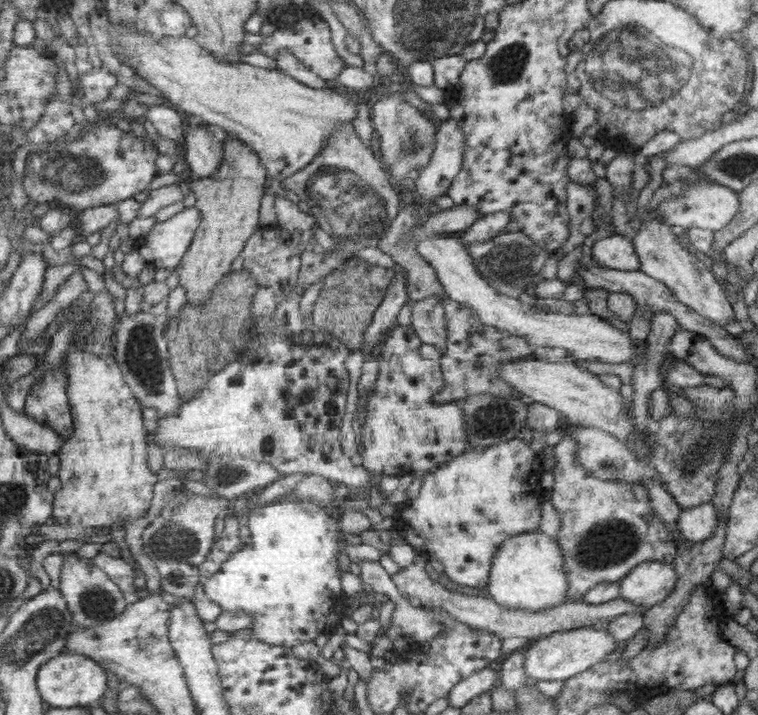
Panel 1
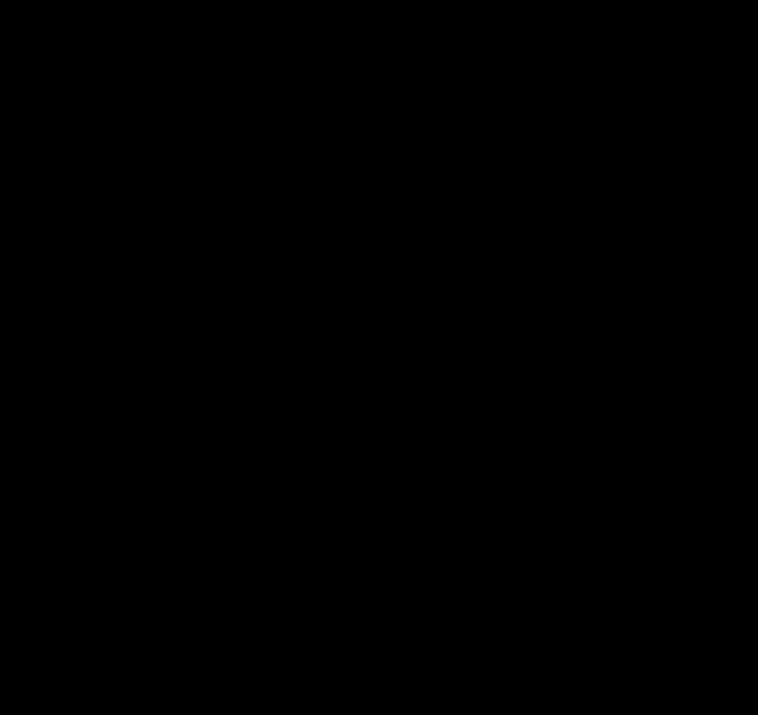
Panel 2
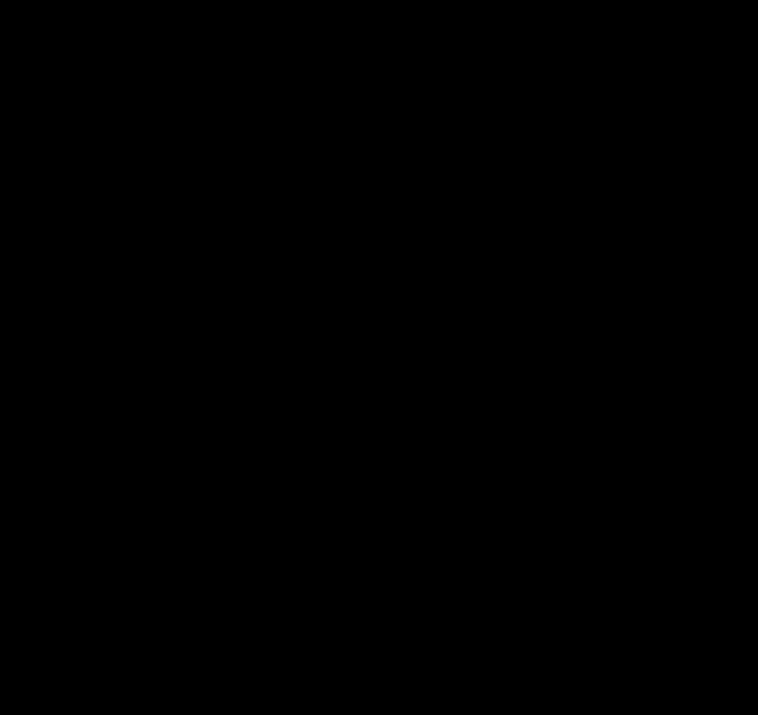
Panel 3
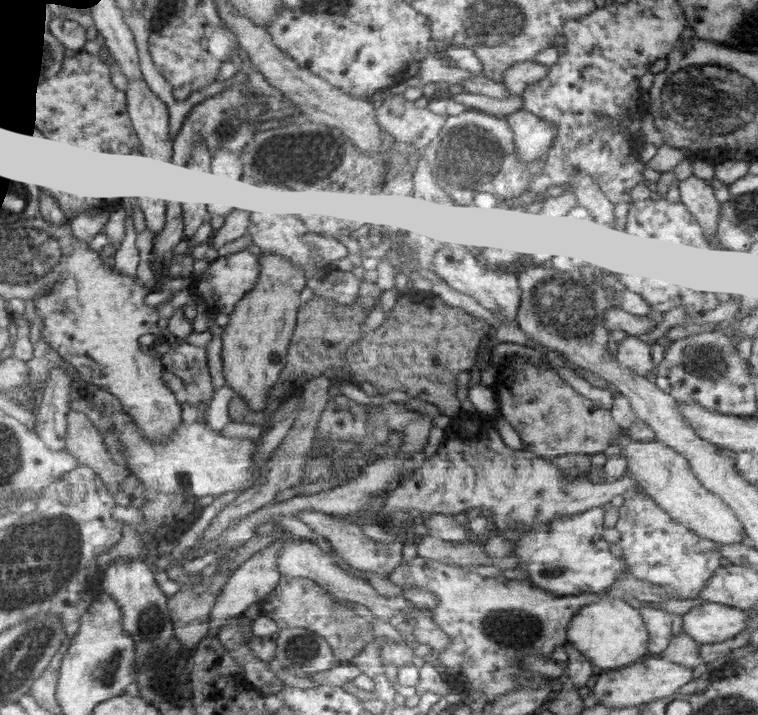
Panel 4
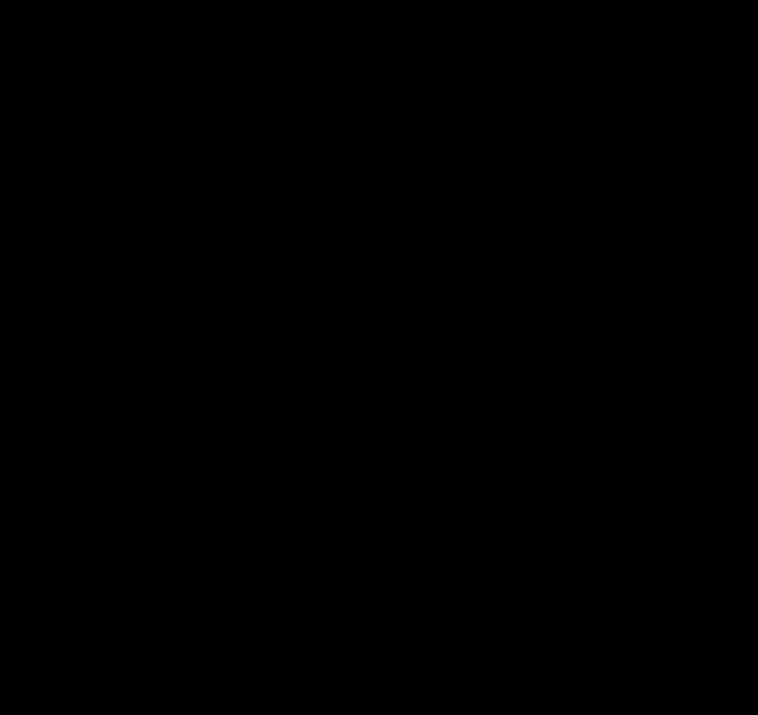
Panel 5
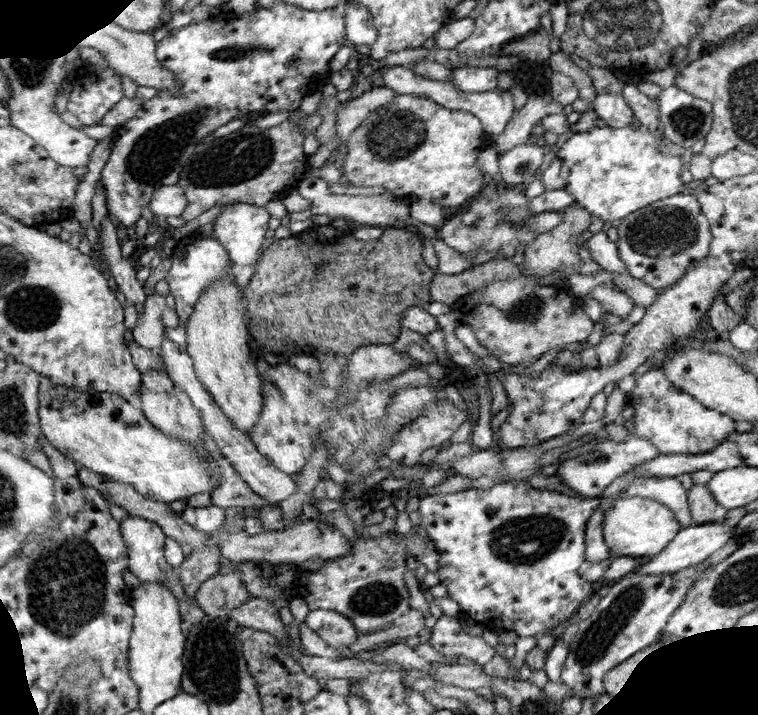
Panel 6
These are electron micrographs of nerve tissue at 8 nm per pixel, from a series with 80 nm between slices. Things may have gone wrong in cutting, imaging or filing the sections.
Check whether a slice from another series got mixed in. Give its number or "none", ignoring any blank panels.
none

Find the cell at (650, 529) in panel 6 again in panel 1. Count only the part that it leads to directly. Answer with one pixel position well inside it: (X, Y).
(529, 573)

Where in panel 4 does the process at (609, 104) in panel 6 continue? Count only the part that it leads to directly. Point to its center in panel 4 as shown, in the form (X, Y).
(698, 197)

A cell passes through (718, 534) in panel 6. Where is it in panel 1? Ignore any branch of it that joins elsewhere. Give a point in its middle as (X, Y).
(562, 655)

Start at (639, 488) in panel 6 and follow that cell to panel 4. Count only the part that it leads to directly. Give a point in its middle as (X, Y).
(659, 621)

